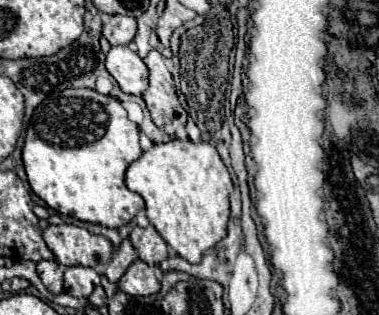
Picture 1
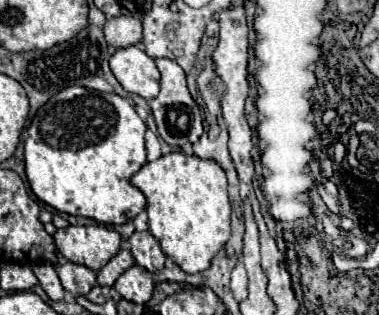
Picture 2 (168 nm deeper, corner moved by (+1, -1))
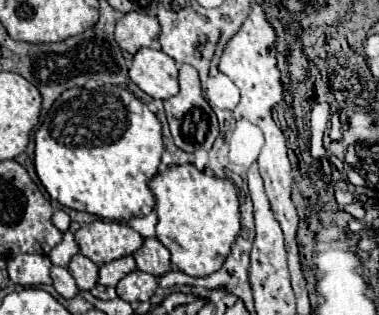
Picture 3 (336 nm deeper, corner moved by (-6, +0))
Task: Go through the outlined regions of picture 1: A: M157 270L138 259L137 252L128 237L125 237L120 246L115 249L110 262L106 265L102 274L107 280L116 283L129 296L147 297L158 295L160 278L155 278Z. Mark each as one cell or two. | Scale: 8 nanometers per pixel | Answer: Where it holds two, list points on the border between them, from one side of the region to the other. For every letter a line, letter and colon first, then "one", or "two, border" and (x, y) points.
A: two, border (138, 259), (120, 276), (117, 282)

